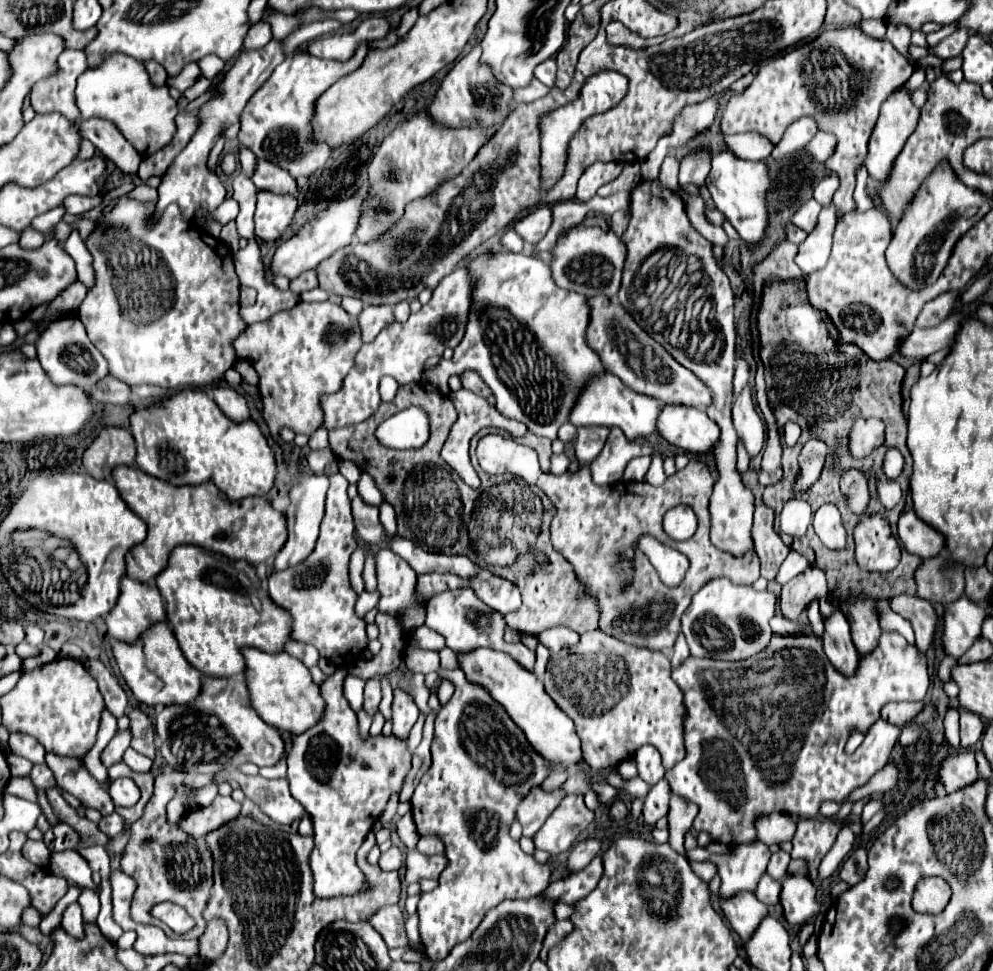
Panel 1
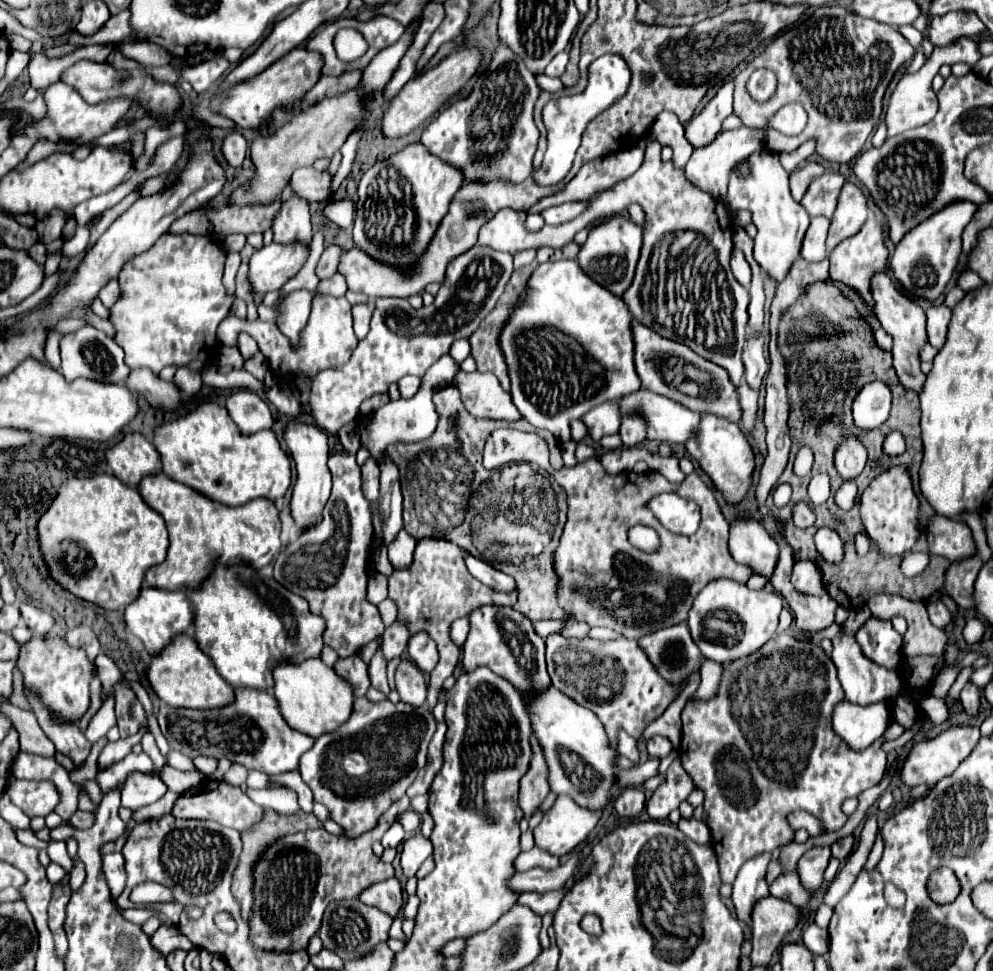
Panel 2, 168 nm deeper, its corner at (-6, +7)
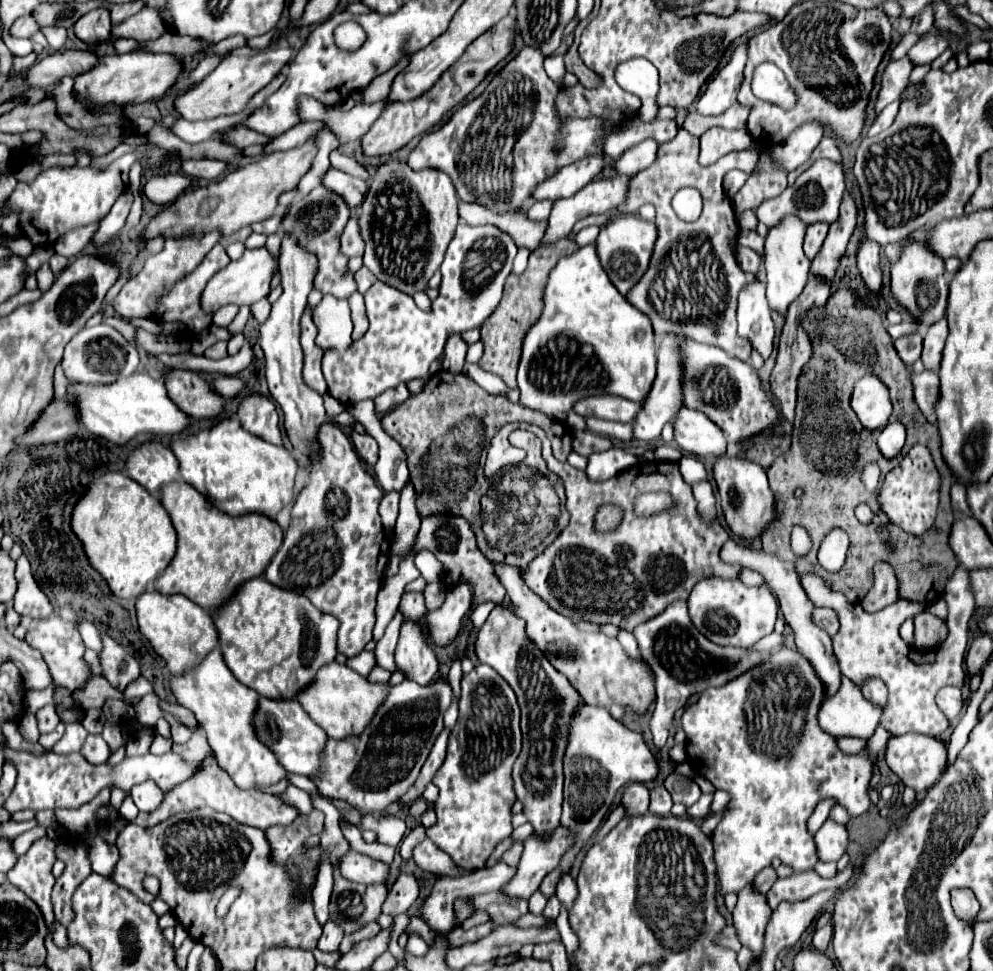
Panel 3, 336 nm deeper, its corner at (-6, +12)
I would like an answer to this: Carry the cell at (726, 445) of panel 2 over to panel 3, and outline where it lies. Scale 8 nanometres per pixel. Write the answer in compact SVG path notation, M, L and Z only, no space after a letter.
M718 458L714 464L714 478L720 492L720 504L732 534L744 540L756 540L764 530L778 518L774 492L768 486L768 476L760 464L754 464L744 458Z

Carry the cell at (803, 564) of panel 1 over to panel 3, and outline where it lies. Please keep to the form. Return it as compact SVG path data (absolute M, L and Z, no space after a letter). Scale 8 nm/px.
M958 564L941 595L948 609L945 620L948 636L941 646L932 650L930 658L924 658L922 652L916 652L912 646L904 644L898 636L898 628L904 622L904 618L912 618L923 611L922 603L896 600L884 610L868 614L860 604L848 604L842 592L828 590L818 578L804 576L802 586L808 598L812 598L816 606L834 608L840 616L840 632L836 634L836 638L832 638L832 642L842 674L850 678L856 686L862 686L864 680L868 678L880 678L888 686L890 696L888 696L888 706L882 712L880 726L884 726L892 736L908 732L940 736L950 726L950 722L934 700L936 692L944 686L962 688L968 680L968 670L964 668L964 654L968 648L968 622L976 610L968 570Z

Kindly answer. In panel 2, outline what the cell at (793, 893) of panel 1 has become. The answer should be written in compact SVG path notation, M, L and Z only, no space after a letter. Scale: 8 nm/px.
M816 847L800 857L796 873L806 891L816 891L822 885L828 859L830 859L830 847Z

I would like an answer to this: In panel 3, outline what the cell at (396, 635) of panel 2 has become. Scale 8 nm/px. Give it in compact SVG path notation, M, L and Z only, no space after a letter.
M406 592L402 596L402 602L400 602L400 612L404 614L404 620L406 618L422 618L426 614L426 604L424 604L424 594L422 592Z

